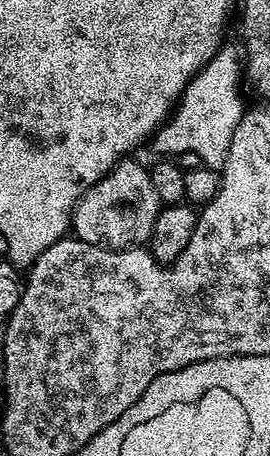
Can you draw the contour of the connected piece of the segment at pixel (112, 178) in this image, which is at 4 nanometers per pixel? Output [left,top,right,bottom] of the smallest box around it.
[71,157,161,251]

